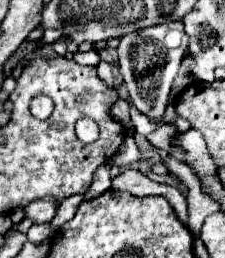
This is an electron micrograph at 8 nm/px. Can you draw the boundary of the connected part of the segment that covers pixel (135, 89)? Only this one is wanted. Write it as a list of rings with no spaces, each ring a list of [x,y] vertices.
[[[164,22],[162,26],[150,26],[150,28],[142,28],[138,32],[126,34],[124,38],[120,38],[120,44],[116,48],[118,66],[128,86],[130,102],[142,114],[156,120],[158,124],[166,108],[166,98],[168,98],[172,80],[180,70],[180,60],[182,60],[182,54],[186,52],[186,46],[188,46],[188,38],[182,22]]]

